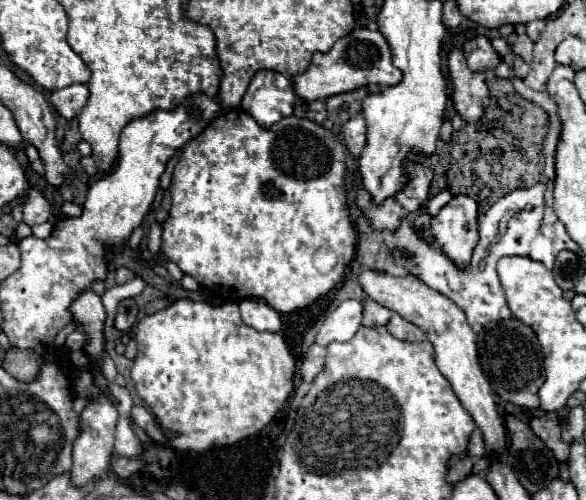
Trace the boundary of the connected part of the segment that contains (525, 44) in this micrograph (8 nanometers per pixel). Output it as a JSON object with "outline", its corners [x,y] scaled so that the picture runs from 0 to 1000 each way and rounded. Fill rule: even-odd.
{"outline":[[[891,66],[891,70],[881,74],[881,82],[877,82],[877,90],[874,90],[874,102],[877,102],[881,110],[887,110],[898,126],[904,126],[904,122],[908,122],[908,94],[911,94],[908,78],[904,78],[898,66]]]}

